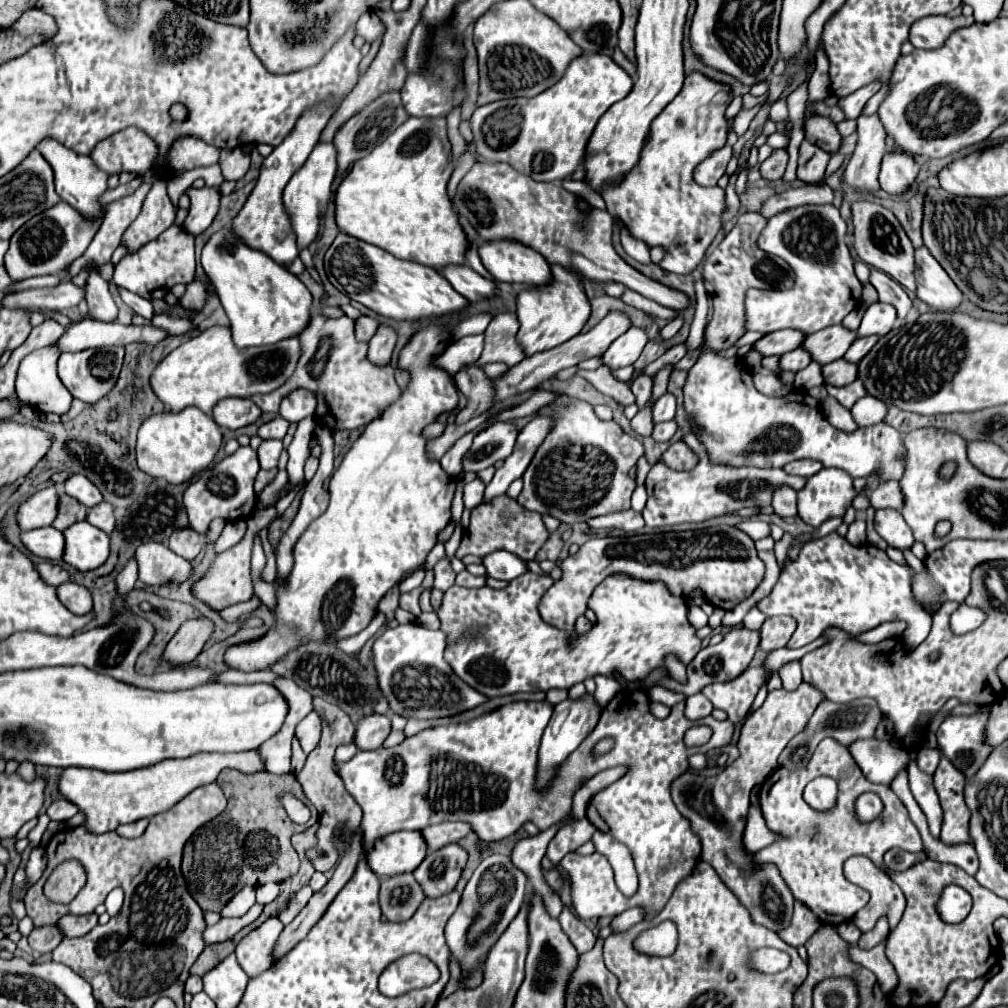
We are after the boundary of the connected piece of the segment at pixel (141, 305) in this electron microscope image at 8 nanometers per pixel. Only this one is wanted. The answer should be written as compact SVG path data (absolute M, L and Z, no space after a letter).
M119 289L119 293L121 293L121 299L123 299L135 313L139 313L141 317L145 317L147 321L151 321L151 319L155 317L155 309L153 309L151 301L141 299L141 297L133 295L133 293L125 293L125 289Z

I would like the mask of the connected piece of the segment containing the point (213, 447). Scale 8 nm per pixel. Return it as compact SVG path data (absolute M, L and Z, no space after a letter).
M189 407L189 409L183 409L179 413L163 411L163 413L147 417L143 421L143 425L139 427L139 433L137 433L137 467L151 477L161 477L171 485L179 485L179 483L189 481L199 471L203 471L213 461L221 443L223 443L223 435L221 435L217 423L213 421L211 415L201 413L201 409Z

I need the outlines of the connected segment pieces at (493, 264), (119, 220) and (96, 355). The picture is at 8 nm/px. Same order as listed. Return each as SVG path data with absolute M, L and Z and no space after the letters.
M515 239L483 241L479 245L479 257L497 281L525 283L529 287L551 281L551 269L545 257Z
M143 183L135 193L117 199L113 203L107 205L107 213L103 217L103 223L95 235L95 239L91 241L89 249L85 251L85 255L81 257L83 263L89 261L89 257L93 257L97 263L107 263L113 255L113 251L119 247L121 243L121 235L125 233L125 229L135 221L135 217L141 211L141 205L149 193L151 185Z
M101 347L101 349L83 349L75 353L63 353L59 357L59 379L75 399L83 403L95 403L105 393L109 393L109 389L115 385L123 365L123 355L125 355L123 347Z

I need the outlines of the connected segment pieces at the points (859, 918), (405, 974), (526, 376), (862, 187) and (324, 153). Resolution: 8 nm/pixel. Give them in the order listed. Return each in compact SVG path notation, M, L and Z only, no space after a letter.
M851 857L845 861L845 879L871 895L869 903L853 917L853 923L861 931L873 929L881 917L887 917L891 927L899 923L905 909L905 895L887 873L875 867L867 857Z
M409 955L397 959L393 965L389 965L389 969L385 969L385 973L379 977L379 991L385 997L399 997L409 989L433 985L437 977L439 969L433 965L433 961L421 955Z
M611 311L603 321L599 321L591 331L587 333L581 333L573 339L569 339L567 343L555 347L555 349L549 349L545 353L539 353L539 355L533 355L533 357L525 357L519 365L511 367L507 371L507 375L503 379L493 379L497 383L497 401L503 403L507 401L509 397L517 397L517 395L523 395L525 391L533 391L537 389L543 381L555 377L561 369L567 369L567 367L573 367L585 359L591 359L591 357L601 357L605 353L605 349L611 345L611 341L615 341L621 333L625 333L627 329L631 327L631 319L627 313L623 311Z
M877 115L857 119L857 147L851 155L851 161L845 169L843 185L853 191L873 193L879 189L877 169L881 165L881 157L885 155L885 129Z
M319 141L315 145L315 149L311 151L309 159L303 163L301 169L295 171L295 175L291 177L291 181L287 183L287 187L283 191L285 207L291 215L293 229L297 233L299 251L305 249L315 239L315 235L319 231L319 219L321 219L321 213L327 209L327 201L331 197L331 183L335 179L335 173L337 173L337 149L331 141L329 143Z

